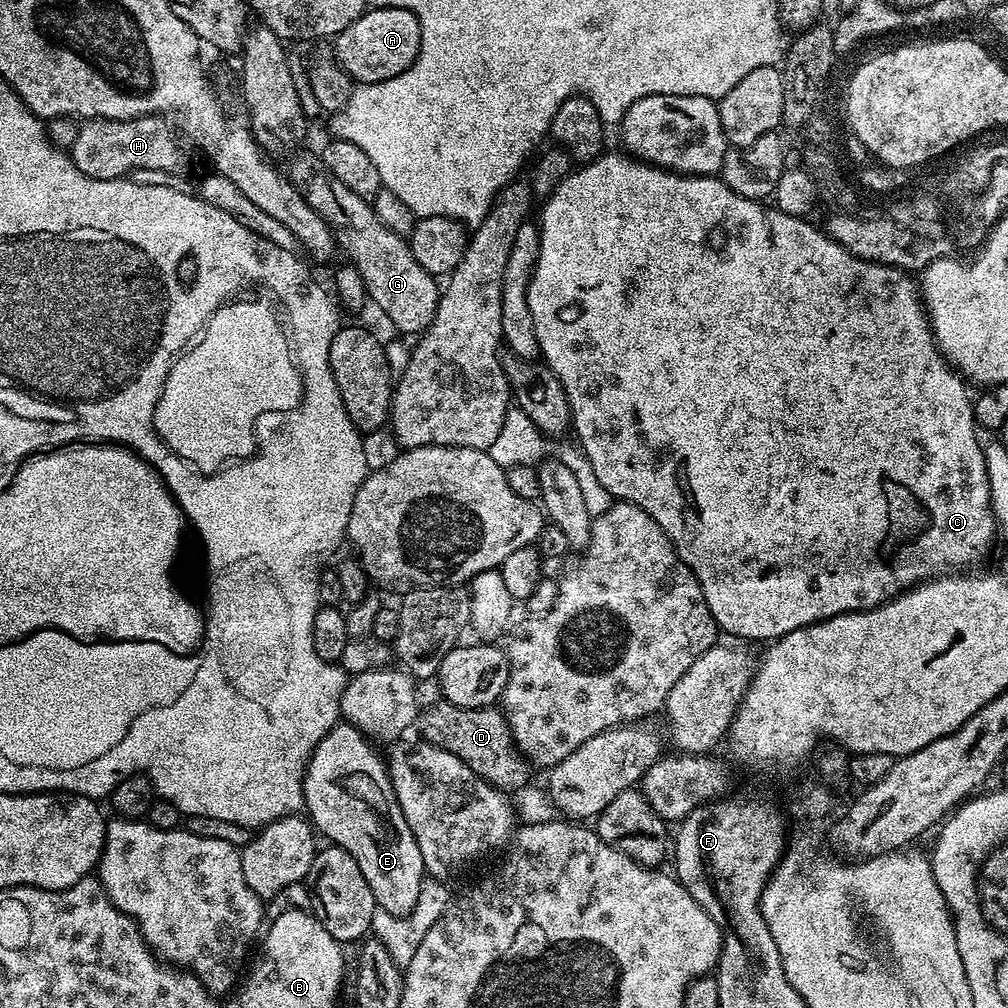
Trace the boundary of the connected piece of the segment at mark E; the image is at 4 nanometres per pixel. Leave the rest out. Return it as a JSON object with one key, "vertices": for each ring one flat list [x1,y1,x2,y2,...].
{"vertices":[[337,723,335,728,328,731,326,738,318,742,308,769,304,772,304,808,313,829,323,839,324,836,328,839,325,841,346,850,346,854,350,854,354,862,358,862,358,870,362,870,362,875,366,877,370,894,374,894,376,899,376,906,392,915,406,916,418,902,426,873,422,854,418,854,418,842,414,842,414,834,410,834,410,826,406,826,402,806,398,806,385,757,379,756,376,748,377,745,352,724]]}

